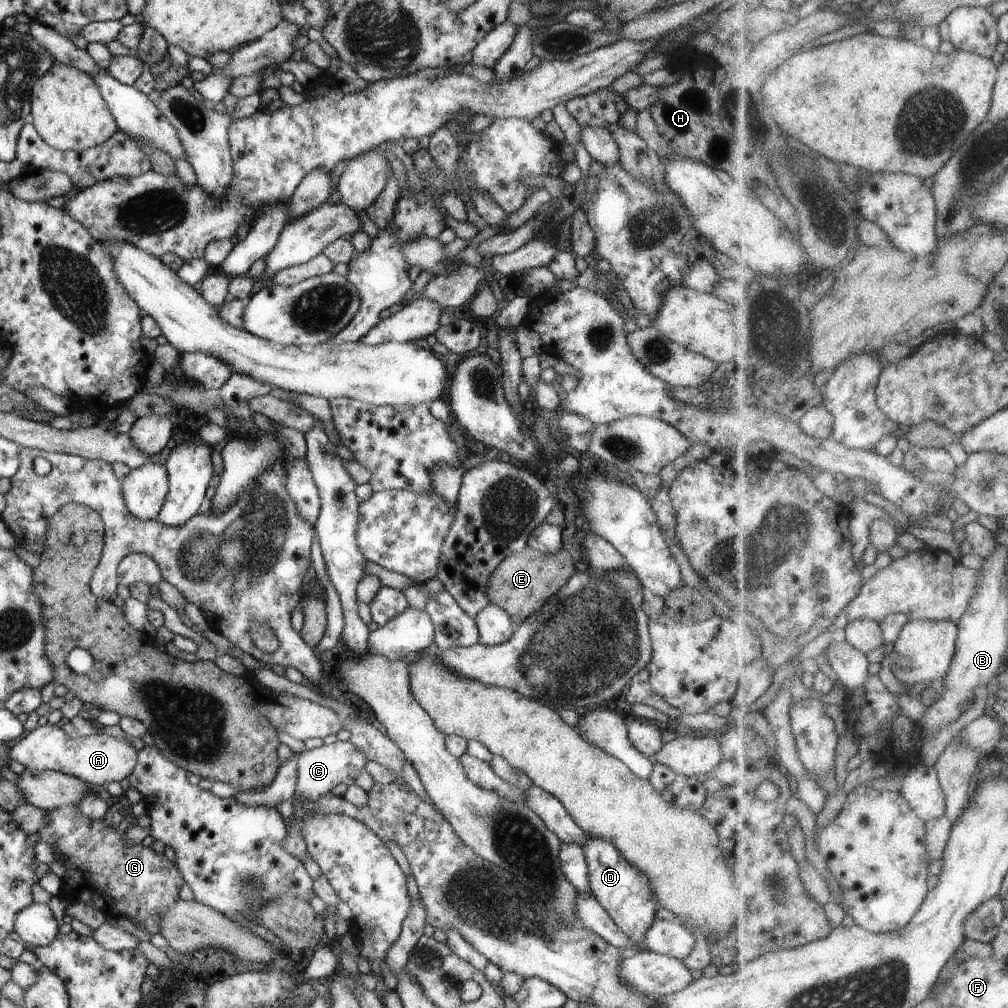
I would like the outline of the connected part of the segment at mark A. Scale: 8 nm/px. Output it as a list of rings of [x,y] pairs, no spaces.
[[[62,718],[57,724],[47,723],[37,726],[32,731],[26,731],[20,742],[9,749],[8,754],[12,754],[11,760],[22,763],[22,766],[32,772],[54,770],[72,775],[92,786],[102,786],[112,781],[120,782],[132,774],[137,765],[138,751],[131,742],[100,732],[87,736],[75,735],[71,738],[63,729],[68,721]]]

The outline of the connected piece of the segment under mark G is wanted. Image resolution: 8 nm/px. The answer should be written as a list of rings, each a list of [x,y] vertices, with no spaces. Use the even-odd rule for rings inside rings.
[[[78,804],[46,810],[46,816],[46,822],[36,833],[58,861],[62,882],[57,896],[71,902],[82,902],[110,917],[126,918],[138,927],[143,924],[144,931],[151,937],[160,934],[160,914],[174,906],[179,899],[180,888],[185,884],[176,860],[168,859],[142,842],[129,846],[125,842],[125,834],[117,832],[116,822],[108,825],[104,818],[90,820],[80,814]]]

